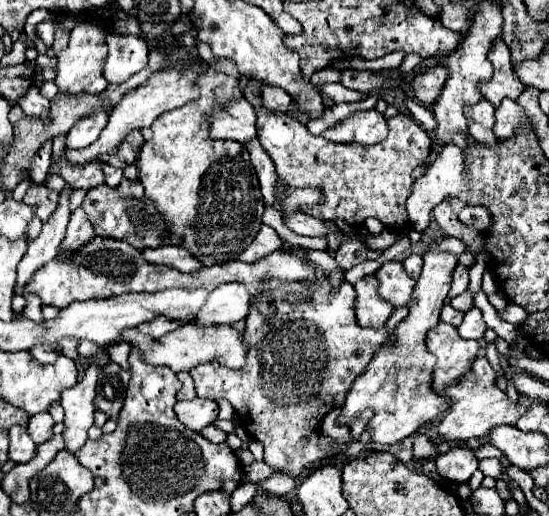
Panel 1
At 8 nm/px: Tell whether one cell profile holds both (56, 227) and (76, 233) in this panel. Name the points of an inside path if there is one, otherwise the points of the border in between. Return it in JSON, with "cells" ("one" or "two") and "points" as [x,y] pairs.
{"cells":"two","points":[[57,258],[59,248],[61,247],[62,241],[64,240],[66,234],[66,229],[71,217],[71,212]]}

